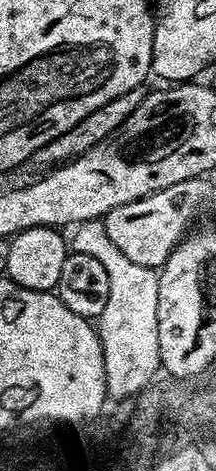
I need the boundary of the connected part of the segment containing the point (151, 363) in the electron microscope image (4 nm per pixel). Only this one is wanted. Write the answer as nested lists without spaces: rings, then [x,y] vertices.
[[[102,219],[86,220],[74,229],[75,237],[70,237],[69,248],[71,252],[90,254],[97,258],[101,266],[109,273],[109,302],[105,302],[105,310],[97,318],[97,331],[99,341],[103,347],[103,357],[107,363],[107,391],[112,397],[130,396],[135,398],[144,389],[149,387],[151,379],[156,374],[160,365],[158,352],[158,324],[157,324],[157,302],[158,302],[158,280],[159,273],[154,268],[137,266],[130,258],[125,258],[113,241],[109,233],[105,231]]]

